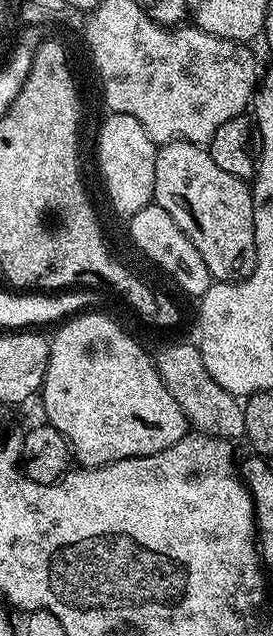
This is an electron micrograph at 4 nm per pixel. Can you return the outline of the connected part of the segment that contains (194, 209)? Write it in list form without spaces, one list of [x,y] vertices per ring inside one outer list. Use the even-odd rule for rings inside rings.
[[[163,143],[158,147],[156,157],[156,185],[154,186],[154,203],[196,245],[196,253],[204,257],[208,265],[211,280],[219,283],[237,283],[249,277],[256,265],[256,229],[254,228],[254,193],[251,184],[245,179],[232,177],[224,173],[216,161],[212,161],[209,150],[196,143]]]

